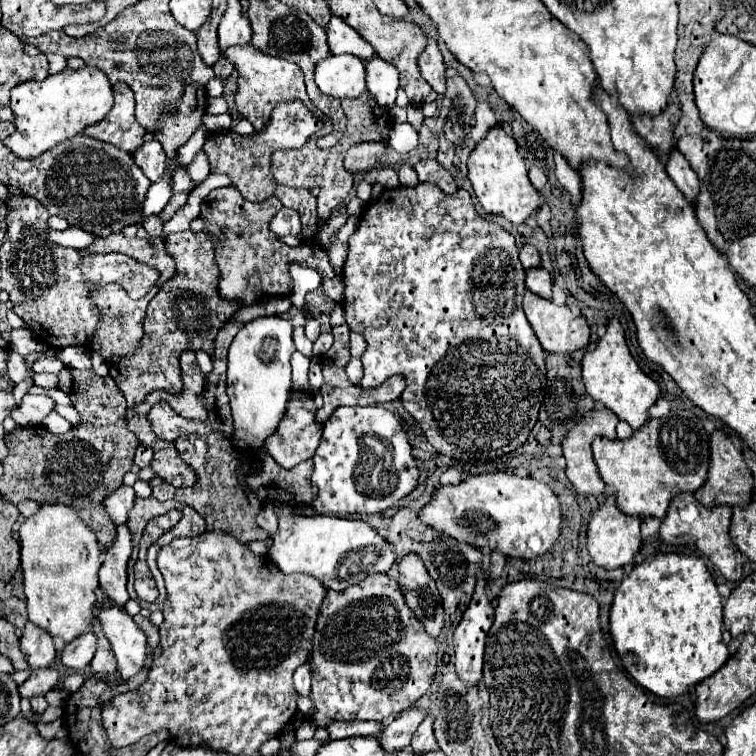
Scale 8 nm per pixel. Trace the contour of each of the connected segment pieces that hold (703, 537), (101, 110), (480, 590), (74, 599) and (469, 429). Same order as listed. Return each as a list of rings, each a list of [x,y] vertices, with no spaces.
[[[671,504],[667,510],[667,516],[661,520],[659,534],[663,542],[673,544],[673,546],[683,546],[683,544],[695,544],[707,558],[709,562],[731,582],[741,580],[741,570],[743,570],[743,554],[733,546],[729,538],[729,522],[731,522],[731,508],[729,506],[699,506],[699,518],[693,524],[685,524],[679,520],[677,506]]]
[[[81,68],[81,70],[63,70],[55,76],[47,76],[41,82],[23,82],[17,84],[11,90],[11,110],[15,114],[15,132],[5,138],[5,146],[17,154],[19,158],[35,158],[41,156],[43,152],[47,152],[49,148],[57,146],[59,142],[65,142],[67,138],[73,138],[75,134],[81,134],[89,124],[97,124],[99,120],[103,120],[107,116],[107,112],[113,106],[113,90],[111,84],[107,80],[105,74],[101,74],[101,70],[97,68]]]
[[[479,574],[473,600],[453,632],[455,670],[457,678],[461,678],[465,684],[477,686],[483,678],[481,670],[483,670],[485,638],[491,624],[493,624],[493,608],[485,594],[485,580]]]
[[[43,504],[35,516],[21,524],[19,538],[29,620],[69,644],[89,632],[89,622],[95,618],[97,572],[103,562],[99,542],[77,512],[63,504]]]
[[[425,182],[417,184],[415,188],[399,186],[395,190],[383,190],[379,200],[371,202],[363,218],[359,222],[359,228],[349,238],[347,246],[347,260],[343,266],[343,282],[345,282],[345,318],[353,332],[359,332],[367,340],[367,350],[361,356],[365,376],[361,380],[363,388],[373,388],[385,382],[393,374],[401,374],[405,378],[405,390],[403,390],[403,408],[415,418],[415,422],[423,428],[425,438],[429,444],[443,456],[449,456],[457,462],[473,462],[473,460],[491,460],[503,454],[513,452],[517,446],[521,446],[531,428],[537,422],[537,414],[543,402],[545,394],[545,354],[541,344],[537,342],[537,336],[533,334],[533,328],[529,326],[525,314],[523,314],[523,292],[525,292],[525,268],[519,262],[515,238],[503,230],[501,226],[485,220],[475,212],[475,206],[471,202],[469,192],[455,192],[451,196],[443,194],[435,184]]]

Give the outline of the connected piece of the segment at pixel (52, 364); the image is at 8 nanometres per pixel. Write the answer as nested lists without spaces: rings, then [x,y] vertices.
[[[45,358],[45,360],[35,362],[31,368],[33,368],[33,372],[53,372],[53,374],[57,374],[63,368],[63,364],[57,358]]]

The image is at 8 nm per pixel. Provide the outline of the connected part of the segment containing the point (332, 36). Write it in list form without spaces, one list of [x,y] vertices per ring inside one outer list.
[[[331,16],[327,24],[327,42],[333,54],[353,54],[363,62],[369,62],[375,56],[375,50],[365,42],[351,26],[347,26],[339,16]]]

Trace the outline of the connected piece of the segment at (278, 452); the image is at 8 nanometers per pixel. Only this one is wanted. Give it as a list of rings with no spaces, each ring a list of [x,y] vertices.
[[[293,390],[289,396],[289,406],[285,410],[285,416],[281,420],[281,426],[277,428],[275,434],[271,434],[265,440],[265,450],[269,452],[269,456],[283,468],[293,468],[303,460],[309,460],[317,446],[319,446],[319,438],[321,438],[321,430],[323,424],[315,420],[315,404],[313,404],[313,396],[309,392],[301,392],[301,390]]]

